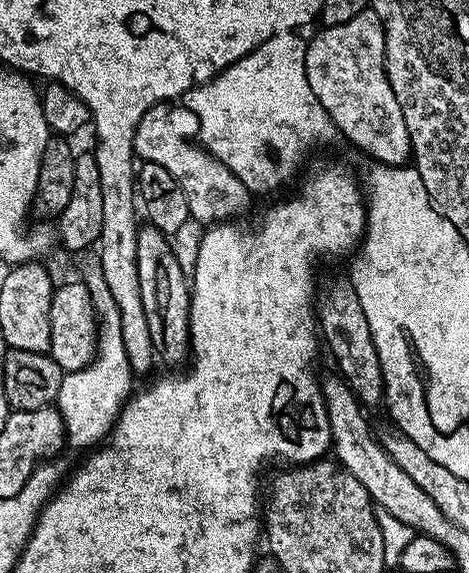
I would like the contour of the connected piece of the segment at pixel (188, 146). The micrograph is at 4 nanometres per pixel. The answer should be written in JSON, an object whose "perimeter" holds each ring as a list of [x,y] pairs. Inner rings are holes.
{"perimeter":[[[166,104],[154,105],[141,119],[135,136],[135,156],[143,161],[161,163],[185,191],[185,203],[189,203],[192,222],[200,221],[200,226],[210,227],[216,223],[227,223],[238,213],[247,209],[249,190],[241,179],[225,163],[208,153],[202,144],[190,141],[185,134],[179,133],[177,126],[171,122],[171,113]]]}

